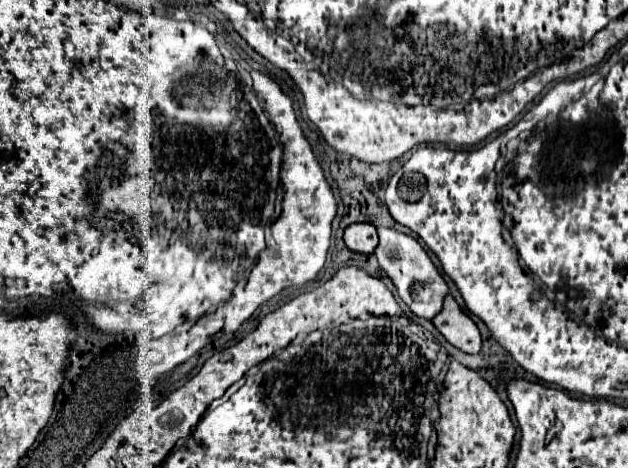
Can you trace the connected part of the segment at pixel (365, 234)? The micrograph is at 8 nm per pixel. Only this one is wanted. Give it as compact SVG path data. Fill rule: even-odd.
M354 223L350 227L346 227L344 231L344 243L350 251L356 253L374 253L376 245L378 245L378 235L376 235L376 227L372 227L370 223Z

